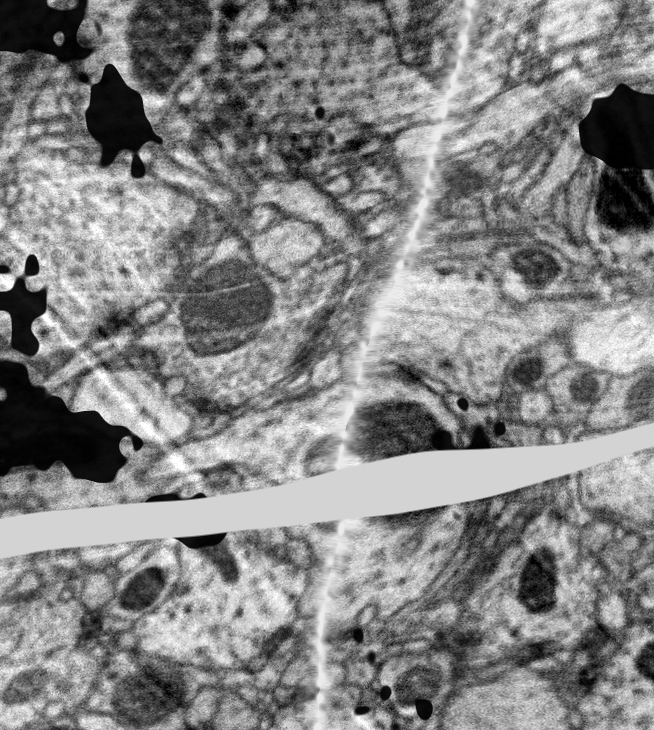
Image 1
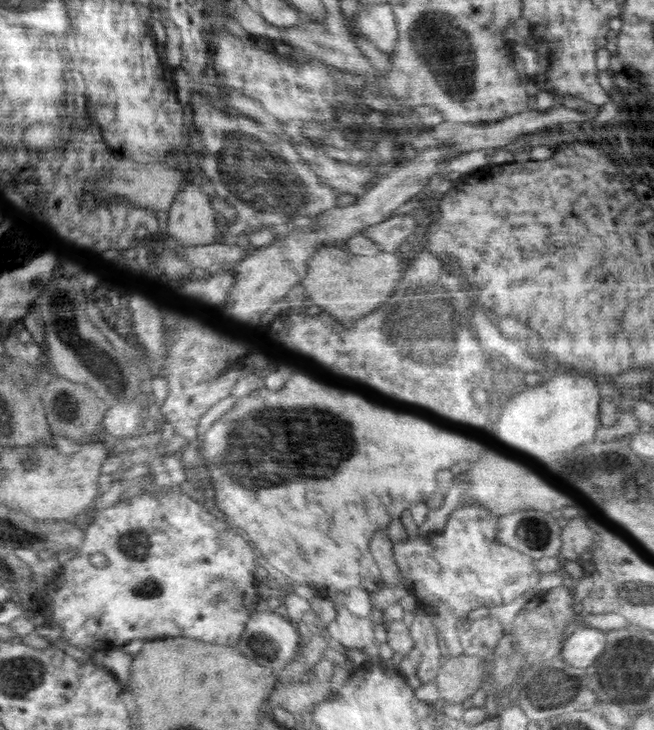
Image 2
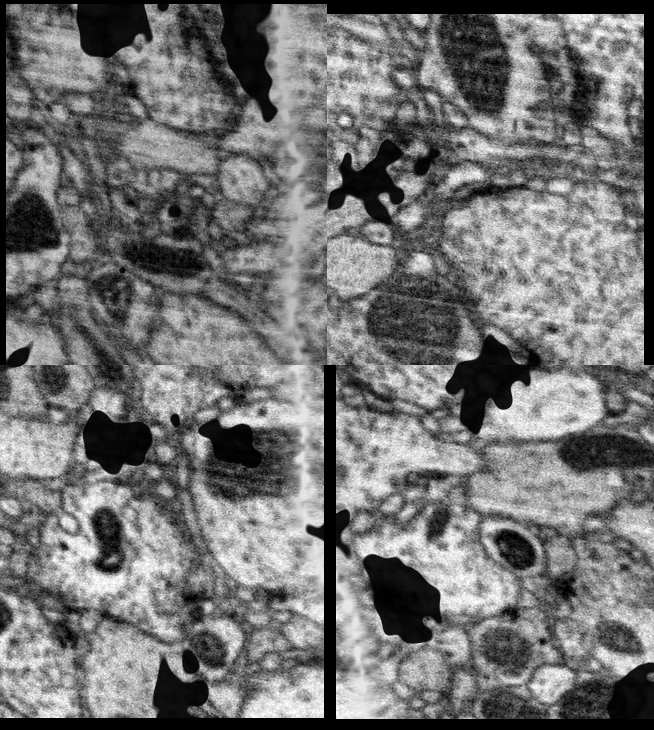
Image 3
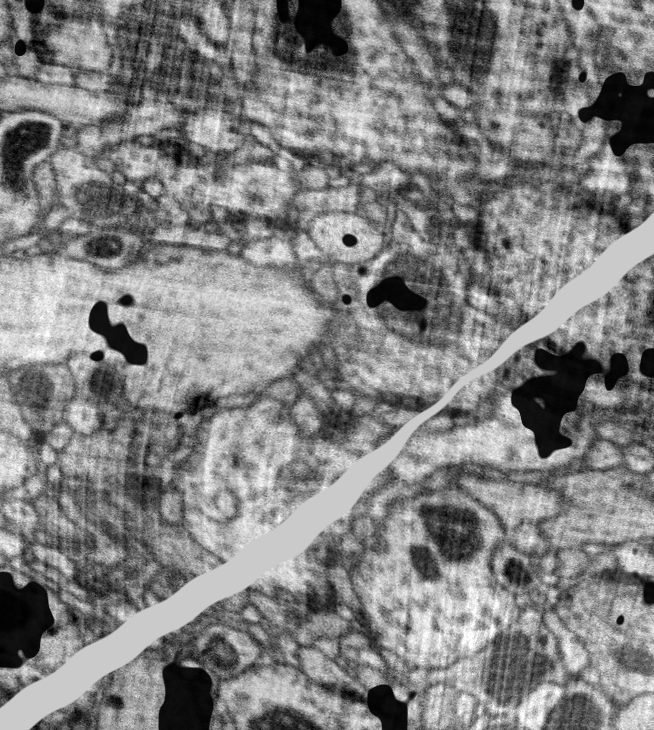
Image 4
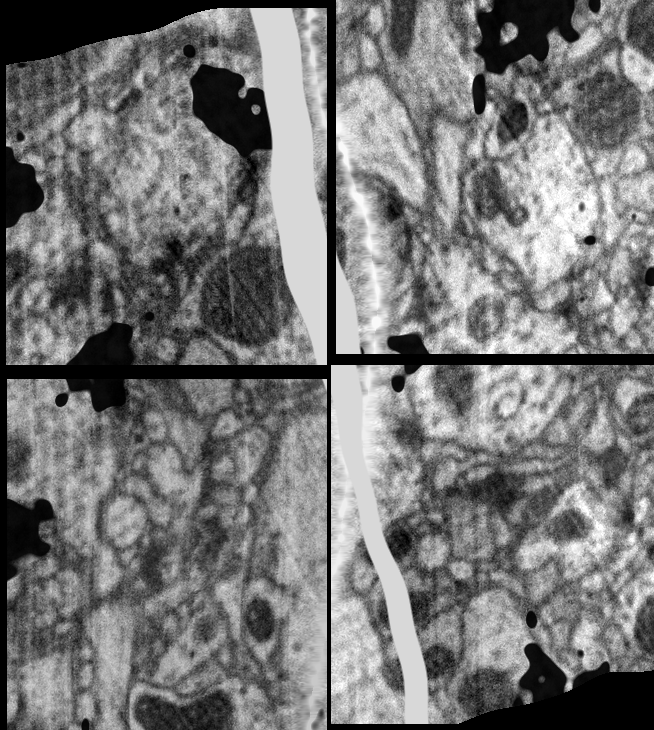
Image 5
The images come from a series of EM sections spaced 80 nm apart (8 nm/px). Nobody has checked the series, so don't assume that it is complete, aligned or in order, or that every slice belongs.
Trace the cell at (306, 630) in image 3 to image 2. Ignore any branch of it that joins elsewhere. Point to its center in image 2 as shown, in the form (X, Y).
(355, 633)

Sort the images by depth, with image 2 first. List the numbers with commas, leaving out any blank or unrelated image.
2, 3, 1, 5, 4

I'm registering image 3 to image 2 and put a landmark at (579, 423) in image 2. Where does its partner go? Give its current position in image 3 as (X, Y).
(589, 407)

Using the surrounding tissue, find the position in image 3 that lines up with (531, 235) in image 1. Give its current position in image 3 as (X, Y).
(119, 256)

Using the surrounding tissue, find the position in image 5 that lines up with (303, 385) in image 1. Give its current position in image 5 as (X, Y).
(409, 313)

